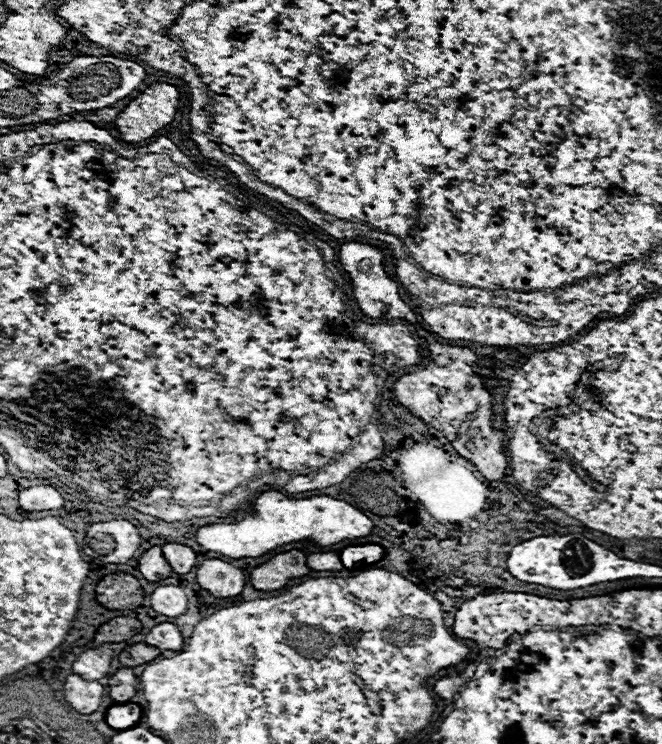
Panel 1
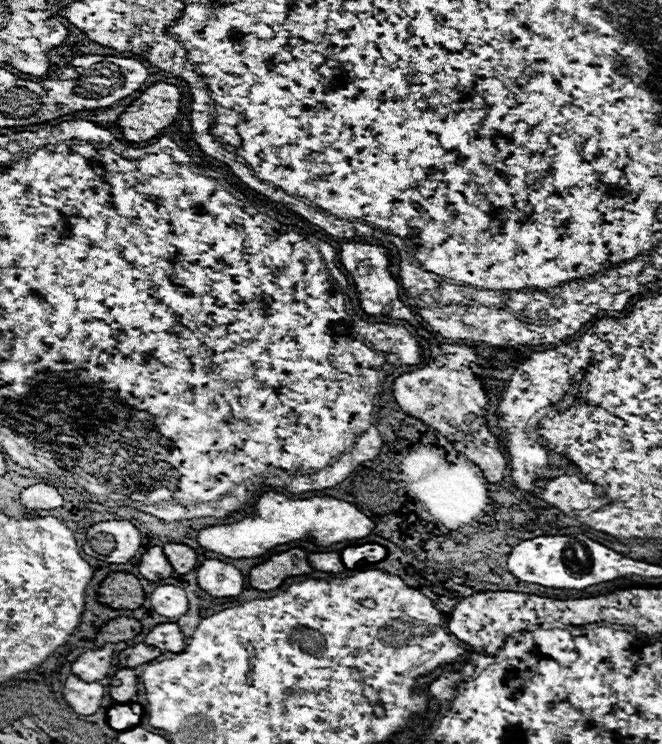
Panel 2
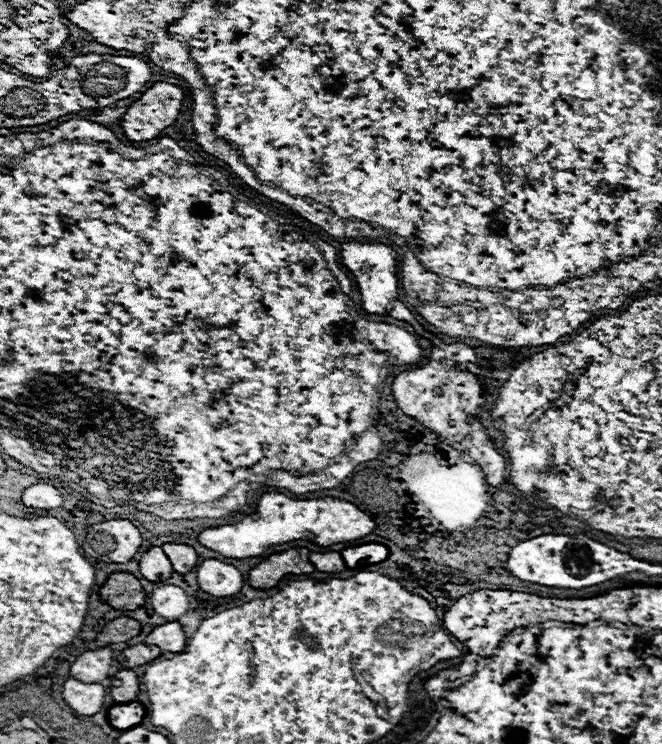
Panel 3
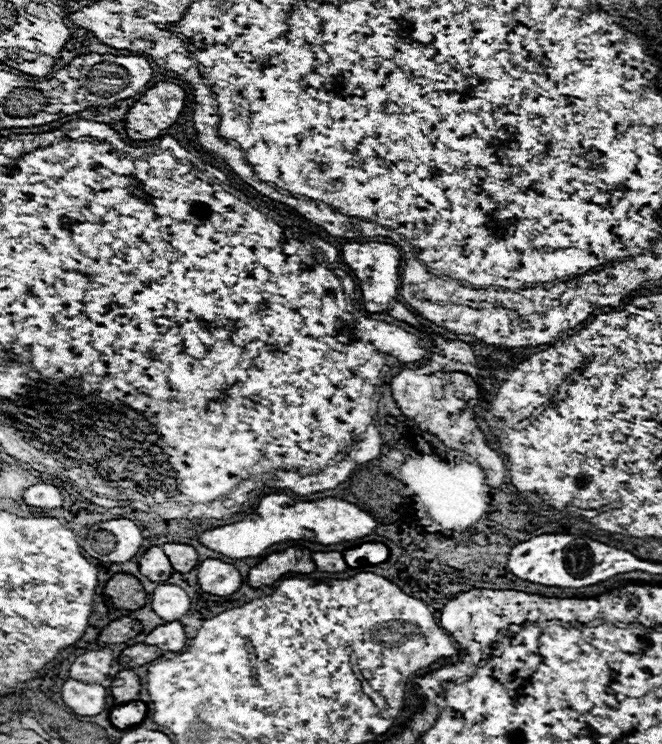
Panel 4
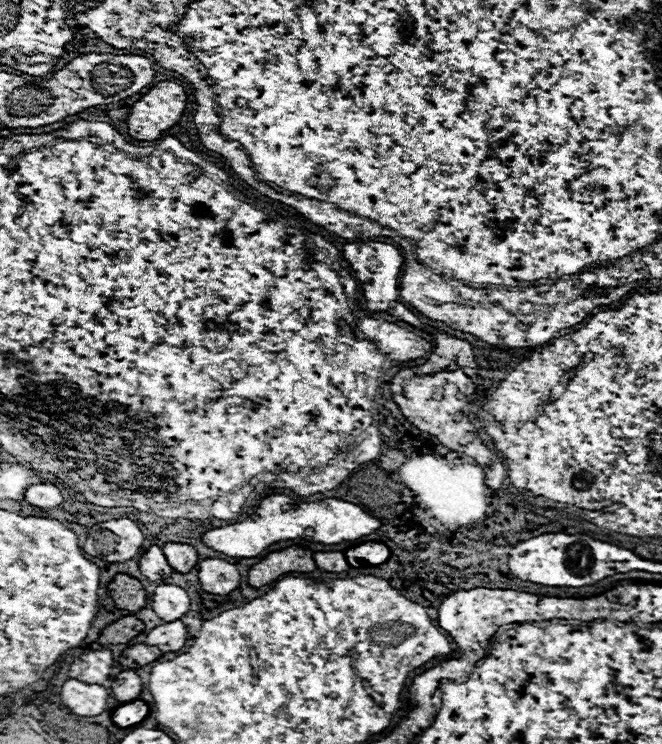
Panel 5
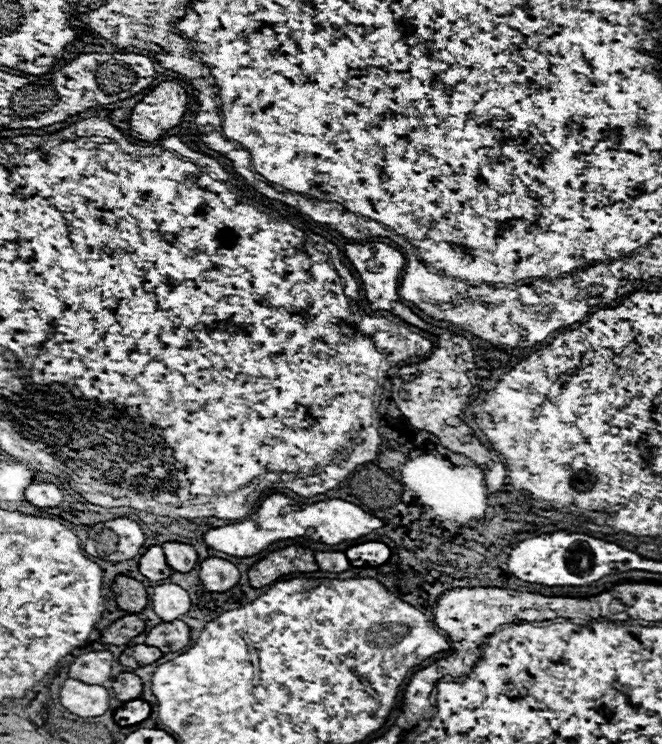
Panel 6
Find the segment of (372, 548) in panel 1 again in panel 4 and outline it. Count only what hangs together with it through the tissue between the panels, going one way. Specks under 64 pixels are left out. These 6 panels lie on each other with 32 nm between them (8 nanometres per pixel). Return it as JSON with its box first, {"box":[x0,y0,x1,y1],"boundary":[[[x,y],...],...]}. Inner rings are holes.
{"box":[344,542,390,568],"boundary":[[[366,542],[344,552],[344,558],[350,568],[364,568],[368,564],[382,564],[390,556],[390,550],[380,542]]]}

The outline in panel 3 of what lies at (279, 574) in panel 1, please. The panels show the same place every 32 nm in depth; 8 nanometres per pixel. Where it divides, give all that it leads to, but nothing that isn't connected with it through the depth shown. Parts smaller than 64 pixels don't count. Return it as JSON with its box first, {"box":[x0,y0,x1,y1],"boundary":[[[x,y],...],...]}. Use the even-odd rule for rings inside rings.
{"box":[248,548,314,588],"boundary":[[[290,548],[280,554],[268,556],[264,562],[254,566],[248,574],[252,588],[274,588],[288,574],[310,574],[314,564],[310,562],[308,548]]]}

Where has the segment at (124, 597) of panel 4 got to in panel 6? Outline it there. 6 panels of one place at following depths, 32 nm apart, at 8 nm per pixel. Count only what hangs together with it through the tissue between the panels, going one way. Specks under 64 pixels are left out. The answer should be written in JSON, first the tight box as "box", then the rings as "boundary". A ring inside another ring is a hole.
{"box":[112,576,148,612],"boundary":[[[116,576],[114,584],[112,584],[112,592],[114,592],[114,600],[118,604],[120,610],[126,612],[142,612],[148,606],[148,592],[146,588],[128,576]]]}

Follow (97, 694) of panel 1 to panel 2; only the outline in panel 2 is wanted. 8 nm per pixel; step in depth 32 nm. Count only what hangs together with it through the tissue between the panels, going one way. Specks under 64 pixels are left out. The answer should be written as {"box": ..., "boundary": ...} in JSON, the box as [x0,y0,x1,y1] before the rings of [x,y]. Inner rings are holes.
{"box":[64,676,104,714],"boundary":[[[68,676],[68,680],[64,682],[64,700],[78,714],[96,714],[102,706],[102,698],[104,686],[98,682],[84,682],[76,676]]]}

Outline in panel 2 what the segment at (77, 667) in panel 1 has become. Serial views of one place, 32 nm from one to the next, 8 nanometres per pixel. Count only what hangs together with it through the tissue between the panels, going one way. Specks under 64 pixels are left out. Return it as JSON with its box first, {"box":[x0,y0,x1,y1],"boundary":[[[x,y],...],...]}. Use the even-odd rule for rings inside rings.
{"box":[72,644,112,682],"boundary":[[[106,644],[98,650],[88,650],[78,656],[78,660],[72,664],[72,674],[78,676],[84,682],[96,682],[108,676],[110,662],[112,662],[112,648]]]}

